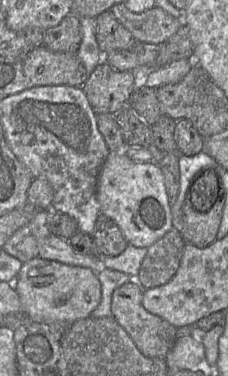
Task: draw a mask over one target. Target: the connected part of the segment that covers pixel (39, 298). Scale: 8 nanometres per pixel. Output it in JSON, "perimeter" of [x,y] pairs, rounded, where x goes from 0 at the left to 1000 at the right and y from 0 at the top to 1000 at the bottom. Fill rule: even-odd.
{"perimeter":[[[175,684],[101,699],[70,745],[96,830],[136,854],[175,862],[316,862],[382,846],[404,838],[447,793],[439,747],[395,713]]]}

